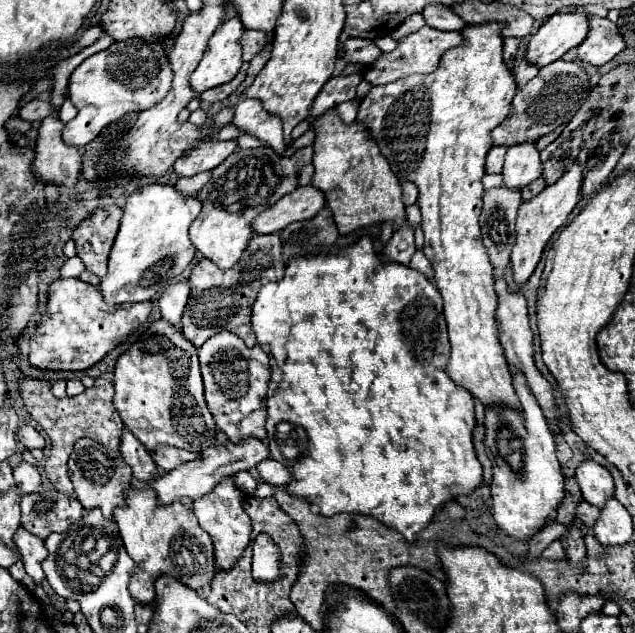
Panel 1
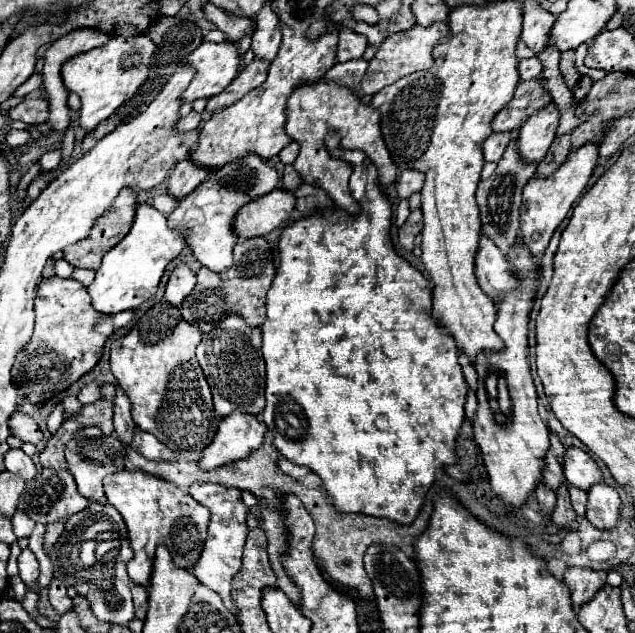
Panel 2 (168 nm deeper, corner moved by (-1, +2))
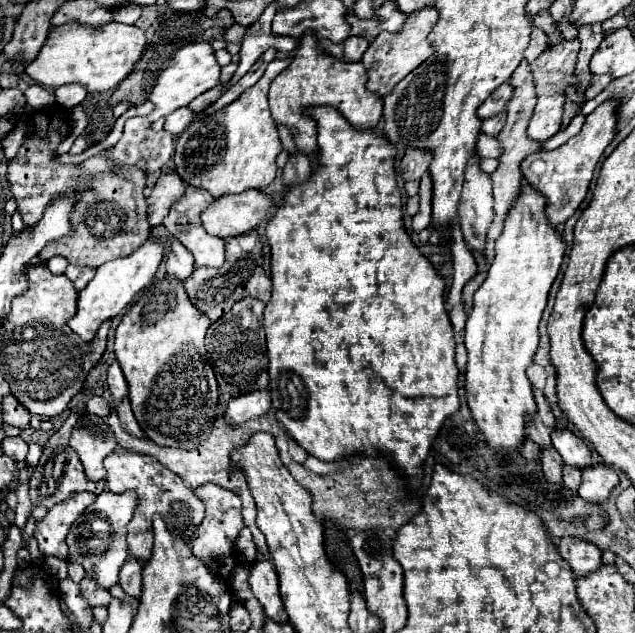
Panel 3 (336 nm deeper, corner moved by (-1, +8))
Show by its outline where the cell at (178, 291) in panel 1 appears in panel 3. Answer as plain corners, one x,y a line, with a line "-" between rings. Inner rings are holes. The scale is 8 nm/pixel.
173,241
171,253
167,255
167,275
185,281
193,271
195,271
193,255
179,241

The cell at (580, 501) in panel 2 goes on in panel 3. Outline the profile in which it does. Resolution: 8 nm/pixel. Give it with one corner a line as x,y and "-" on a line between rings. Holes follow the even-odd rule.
565,465
565,467
563,467
563,481
565,481
565,485
567,485
569,491
577,493
577,489
579,489
579,485
581,485
581,471

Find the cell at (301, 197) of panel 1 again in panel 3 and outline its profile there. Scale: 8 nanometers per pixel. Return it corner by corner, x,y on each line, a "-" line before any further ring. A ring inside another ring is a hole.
249,189
237,195
221,197
201,215
201,221
209,235
231,239
257,229
273,205
273,195
267,195
261,189

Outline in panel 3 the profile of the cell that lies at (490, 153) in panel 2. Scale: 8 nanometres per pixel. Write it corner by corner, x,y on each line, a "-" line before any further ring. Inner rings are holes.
501,111
499,115
495,115
495,117
491,117
491,119
483,119
483,125
481,125
481,133
483,135
487,135
487,137
495,137
499,131
501,131
501,127
505,125
505,111

